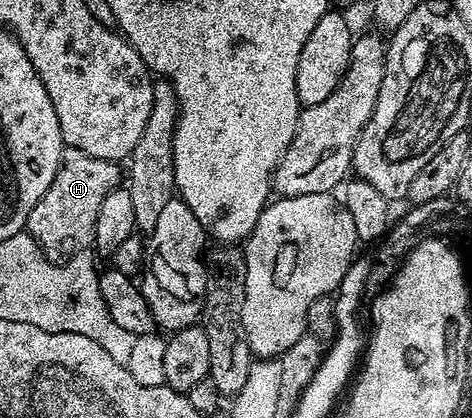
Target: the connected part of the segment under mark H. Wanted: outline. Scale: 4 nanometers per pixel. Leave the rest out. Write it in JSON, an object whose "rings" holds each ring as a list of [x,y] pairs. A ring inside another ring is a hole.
{"rings":[[[63,145],[56,176],[52,176],[48,192],[36,200],[36,208],[28,212],[25,233],[36,239],[50,256],[73,256],[89,251],[94,246],[96,215],[100,212],[100,204],[104,204],[104,196],[108,196],[108,192],[119,189],[118,169],[119,163],[100,160]]]}

